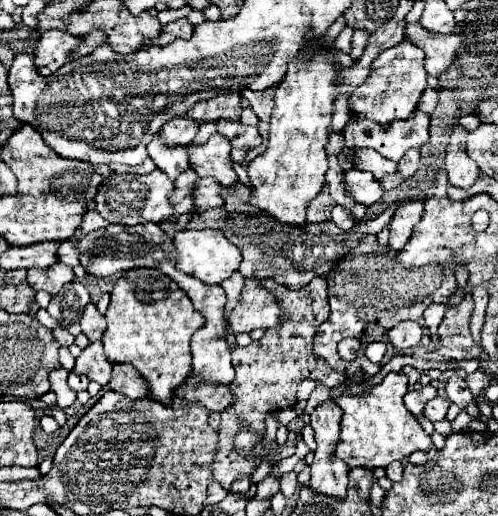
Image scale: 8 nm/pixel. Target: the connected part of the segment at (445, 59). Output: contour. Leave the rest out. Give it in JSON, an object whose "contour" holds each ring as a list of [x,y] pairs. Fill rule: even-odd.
{"contour":[[[405,24],[403,38],[425,52],[425,70],[431,76],[443,74],[443,70],[457,58],[457,50],[463,48],[463,40],[459,36],[435,34],[419,24]]]}

